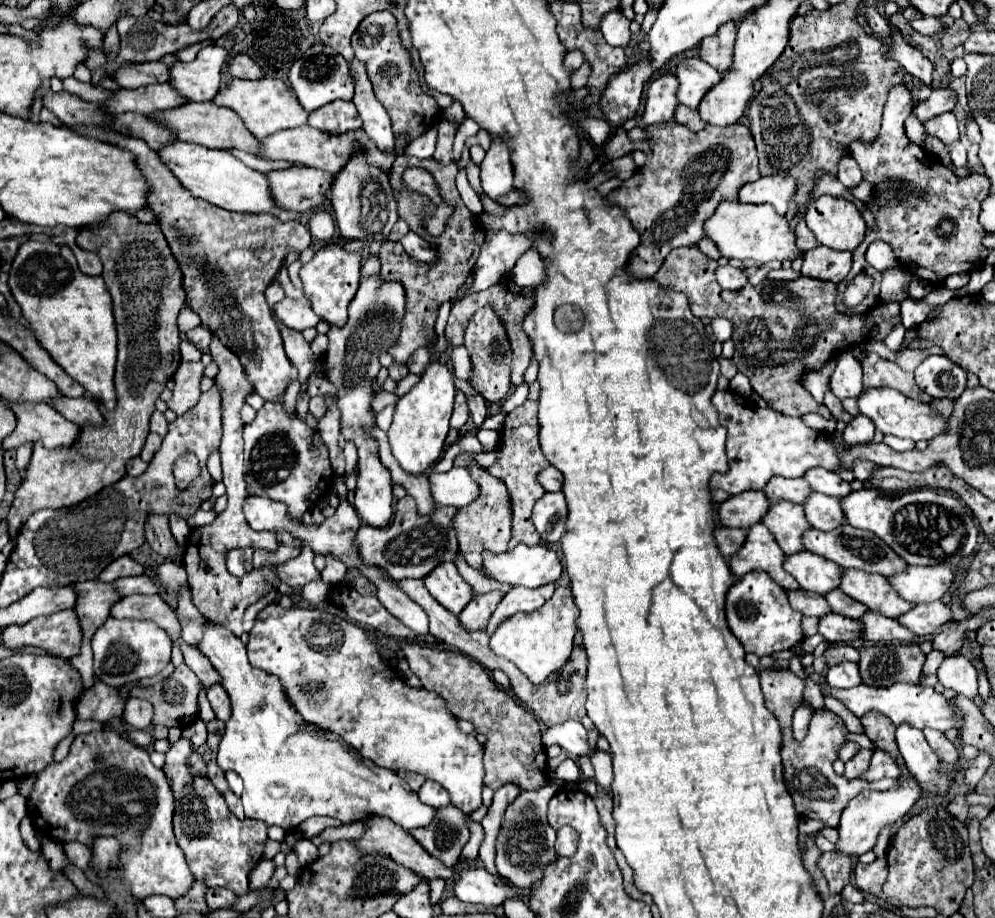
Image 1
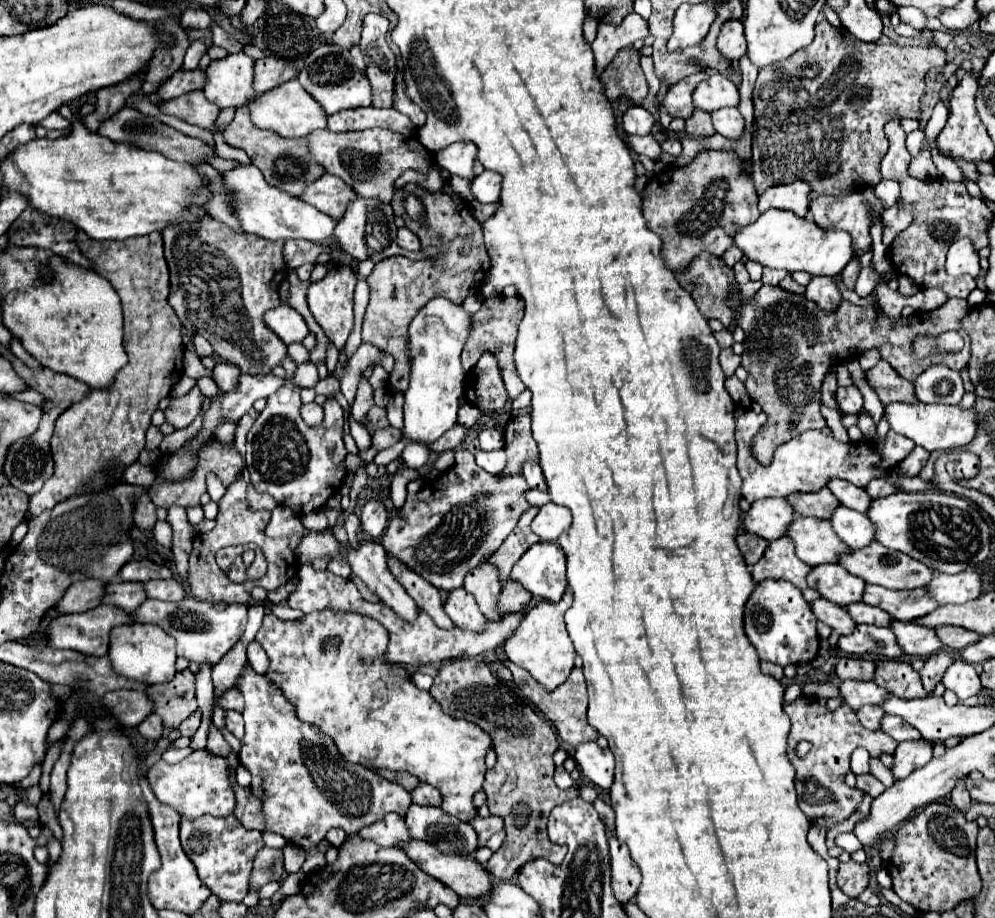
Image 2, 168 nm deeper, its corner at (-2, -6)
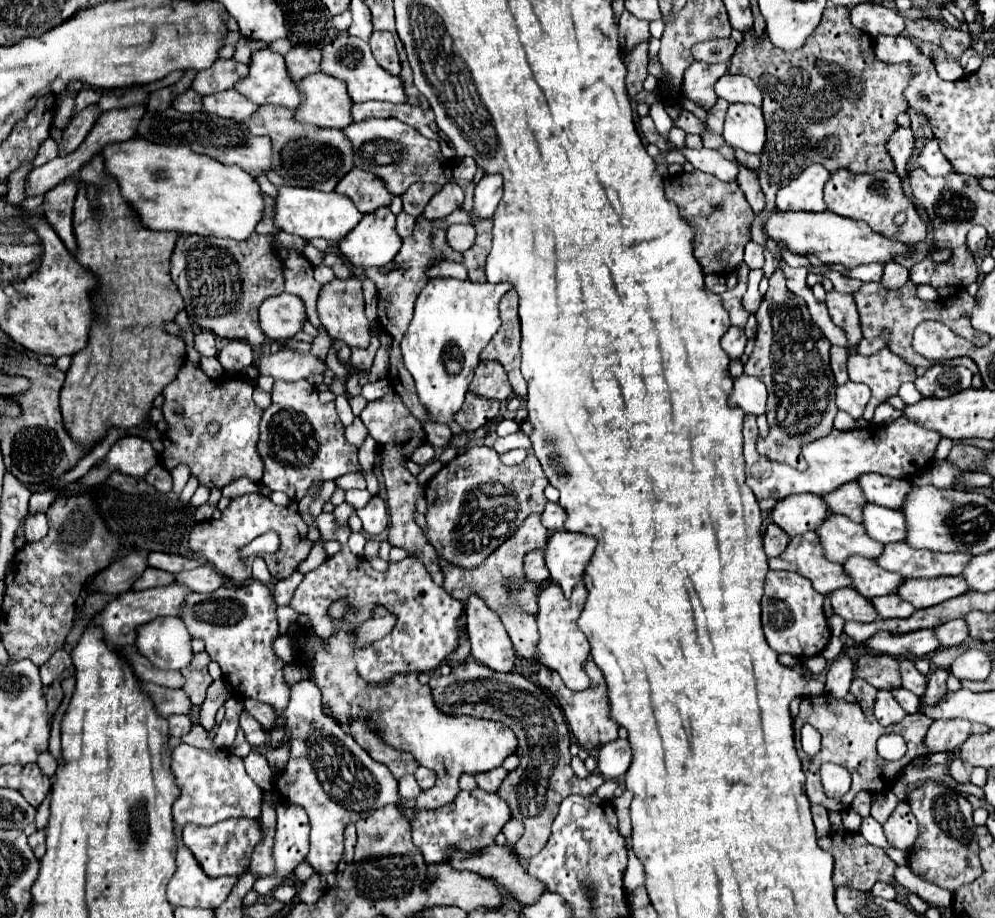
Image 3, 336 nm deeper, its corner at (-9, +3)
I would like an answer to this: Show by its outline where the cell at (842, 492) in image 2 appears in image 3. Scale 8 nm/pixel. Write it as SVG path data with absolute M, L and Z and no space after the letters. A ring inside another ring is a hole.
M869 473L861 477L859 485L863 487L863 493L869 503L883 505L889 509L901 509L907 501L907 495L913 489L911 481L907 479L893 479L877 473Z

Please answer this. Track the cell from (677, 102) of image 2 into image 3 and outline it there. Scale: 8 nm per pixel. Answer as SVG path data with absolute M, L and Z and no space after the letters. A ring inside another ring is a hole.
M693 61L683 75L683 95L693 103L711 109L717 103L717 93L713 85L727 73L725 63L705 63Z

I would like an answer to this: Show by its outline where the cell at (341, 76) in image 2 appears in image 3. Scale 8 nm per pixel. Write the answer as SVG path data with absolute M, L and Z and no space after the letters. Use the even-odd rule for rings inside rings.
M335 37L331 43L323 47L323 59L321 59L321 71L327 75L333 75L337 79L347 81L349 95L355 103L363 101L389 101L389 103L405 103L407 95L403 89L403 81L399 75L391 75L385 71L373 57L369 43L361 41L357 37Z

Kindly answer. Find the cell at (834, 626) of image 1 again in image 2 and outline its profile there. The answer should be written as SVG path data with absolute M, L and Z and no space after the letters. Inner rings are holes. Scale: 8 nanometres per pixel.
M858 624L852 634L840 636L838 648L854 656L864 656L864 654L876 654L884 658L902 656L902 650L896 646L896 638L890 628L868 626L868 624Z

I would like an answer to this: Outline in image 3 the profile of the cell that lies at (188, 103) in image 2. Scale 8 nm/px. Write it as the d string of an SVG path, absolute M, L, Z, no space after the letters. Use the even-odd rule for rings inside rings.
M229 89L229 91L203 97L203 107L207 113L215 113L219 117L233 119L233 121L247 121L259 109L245 95L237 93L237 89Z

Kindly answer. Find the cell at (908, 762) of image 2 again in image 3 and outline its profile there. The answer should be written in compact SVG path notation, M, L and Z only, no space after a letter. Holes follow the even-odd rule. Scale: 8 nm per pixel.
M937 719L927 731L925 745L929 753L957 751L971 735L971 721L965 719Z

